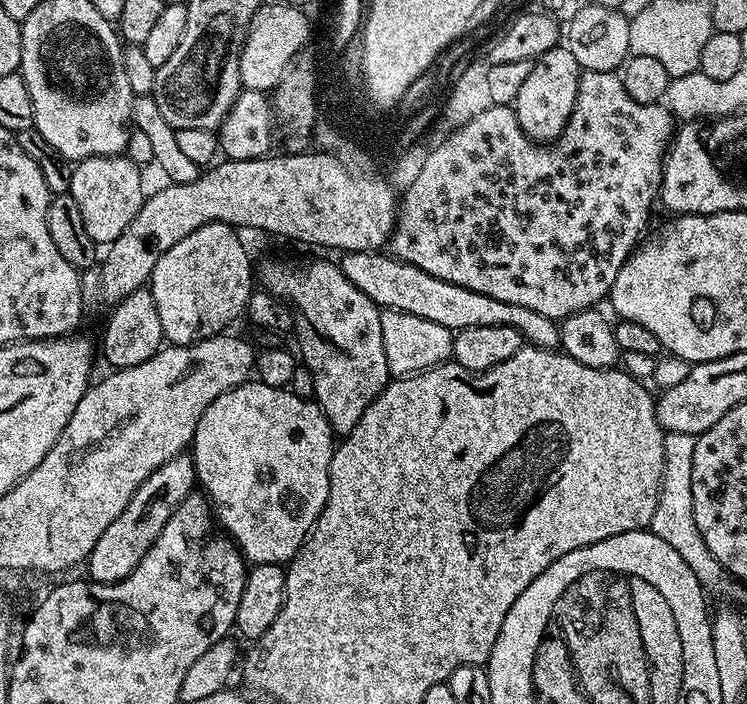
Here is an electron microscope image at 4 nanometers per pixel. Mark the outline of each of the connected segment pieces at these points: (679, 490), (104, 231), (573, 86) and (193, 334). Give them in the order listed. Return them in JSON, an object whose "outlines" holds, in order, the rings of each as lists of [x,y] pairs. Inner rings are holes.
{"outlines":[[[[665,432],[664,434],[664,469],[662,470],[662,486],[658,494],[658,510],[654,510],[650,530],[662,538],[662,542],[670,542],[674,550],[682,557],[682,562],[694,570],[694,578],[704,585],[705,589],[724,588],[730,583],[730,577],[723,566],[706,550],[706,542],[702,542],[702,534],[698,534],[698,526],[694,522],[694,498],[690,490],[690,474],[694,471],[694,446],[696,437],[690,434]]],[[[127,154],[119,156],[91,156],[79,161],[72,168],[72,177],[68,192],[78,202],[78,210],[82,210],[82,226],[86,226],[86,234],[98,246],[107,246],[115,242],[118,234],[134,222],[134,214],[144,205],[146,191],[144,180],[140,177],[141,165],[130,162]]],[[[567,46],[546,50],[546,54],[542,54],[533,63],[525,84],[518,89],[518,98],[514,105],[518,126],[522,126],[531,140],[538,144],[547,144],[559,138],[574,110],[581,75],[578,58],[570,54]]],[[[207,224],[198,230],[194,230],[190,234],[186,234],[186,238],[182,238],[182,242],[178,242],[174,246],[170,246],[170,250],[166,250],[166,254],[162,254],[162,258],[158,258],[158,266],[154,266],[150,287],[152,297],[154,298],[154,306],[158,306],[158,319],[162,321],[162,330],[164,331],[164,339],[168,344],[193,344],[199,340],[205,340],[211,336],[219,336],[235,322],[239,316],[245,315],[248,299],[252,297],[254,291],[254,260],[248,257],[248,252],[244,249],[244,244],[240,241],[241,233],[233,228],[230,224]]]]}

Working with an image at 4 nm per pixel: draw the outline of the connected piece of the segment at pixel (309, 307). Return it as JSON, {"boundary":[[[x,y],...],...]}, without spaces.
{"boundary":[[[264,260],[261,264],[259,261],[258,284],[263,291],[272,293],[273,296],[283,300],[289,308],[294,310],[294,333],[296,332],[296,340],[300,343],[298,356],[303,367],[308,368],[314,378],[314,399],[326,414],[333,433],[340,438],[348,436],[350,430],[354,430],[354,426],[358,426],[358,418],[362,418],[362,414],[366,414],[366,406],[370,406],[370,402],[374,402],[378,398],[378,394],[387,386],[390,379],[390,373],[386,366],[386,350],[382,346],[382,318],[380,317],[382,309],[380,305],[375,304],[370,298],[366,298],[366,294],[362,294],[362,290],[358,290],[358,286],[354,286],[354,282],[350,282],[350,278],[346,278],[342,269],[333,261],[331,264],[328,260],[312,260],[309,264],[300,265],[287,264],[284,260]]]}

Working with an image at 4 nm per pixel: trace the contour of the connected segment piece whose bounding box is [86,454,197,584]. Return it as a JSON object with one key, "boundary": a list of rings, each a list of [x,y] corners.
{"boundary":[[[181,454],[170,458],[170,462],[162,462],[162,466],[158,466],[158,470],[154,470],[154,474],[150,474],[138,490],[134,490],[134,498],[130,498],[126,510],[122,510],[122,514],[106,526],[102,538],[94,542],[94,550],[86,561],[87,575],[98,584],[113,584],[130,575],[138,562],[142,562],[142,554],[154,546],[154,538],[162,534],[162,526],[170,522],[170,514],[178,510],[181,502],[196,487],[196,471],[191,455]]]}

